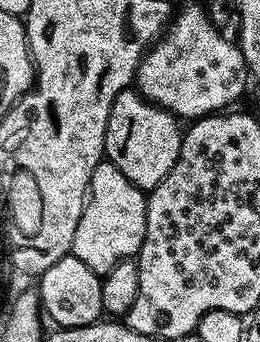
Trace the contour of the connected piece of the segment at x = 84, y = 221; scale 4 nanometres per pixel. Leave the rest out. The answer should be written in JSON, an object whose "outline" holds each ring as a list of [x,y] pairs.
{"outline":[[[102,162],[93,169],[91,189],[87,192],[87,204],[83,206],[81,221],[77,221],[77,233],[73,233],[70,254],[83,261],[97,276],[109,274],[116,265],[126,259],[135,259],[145,242],[147,224],[147,195],[117,165]]]}

